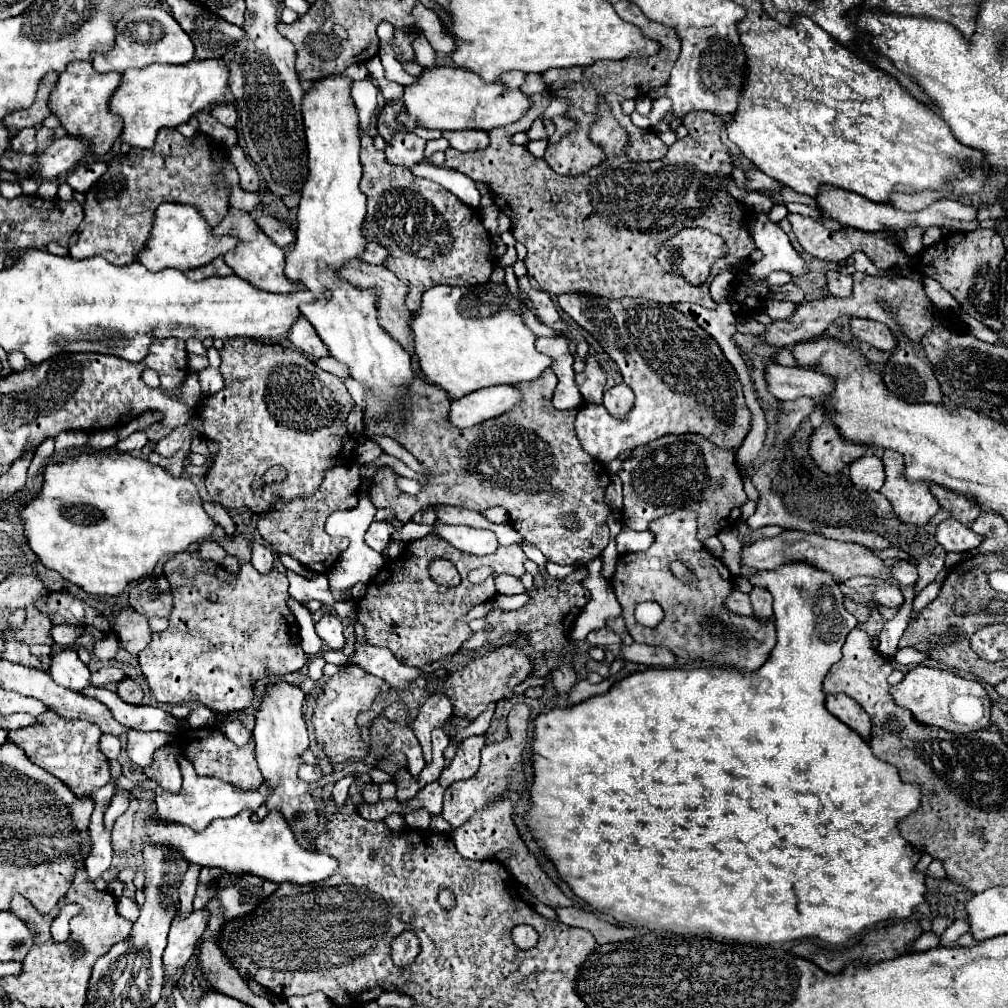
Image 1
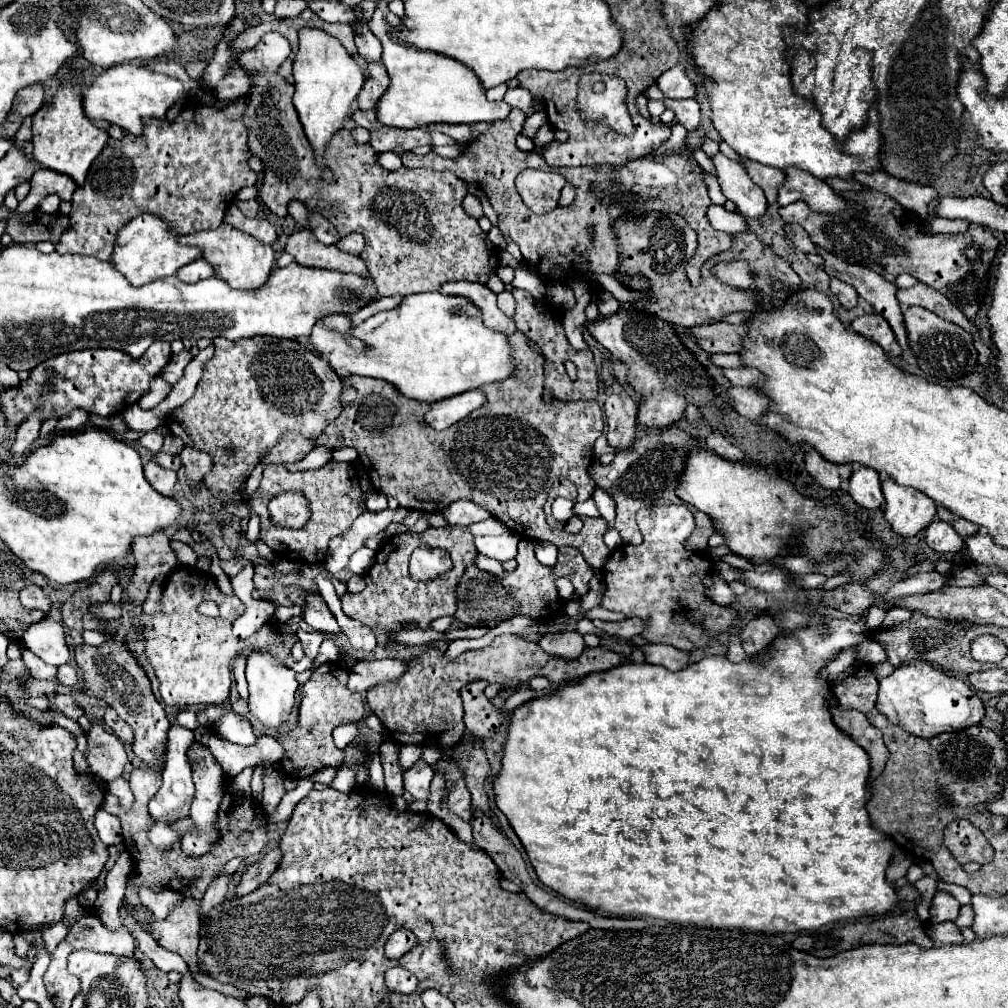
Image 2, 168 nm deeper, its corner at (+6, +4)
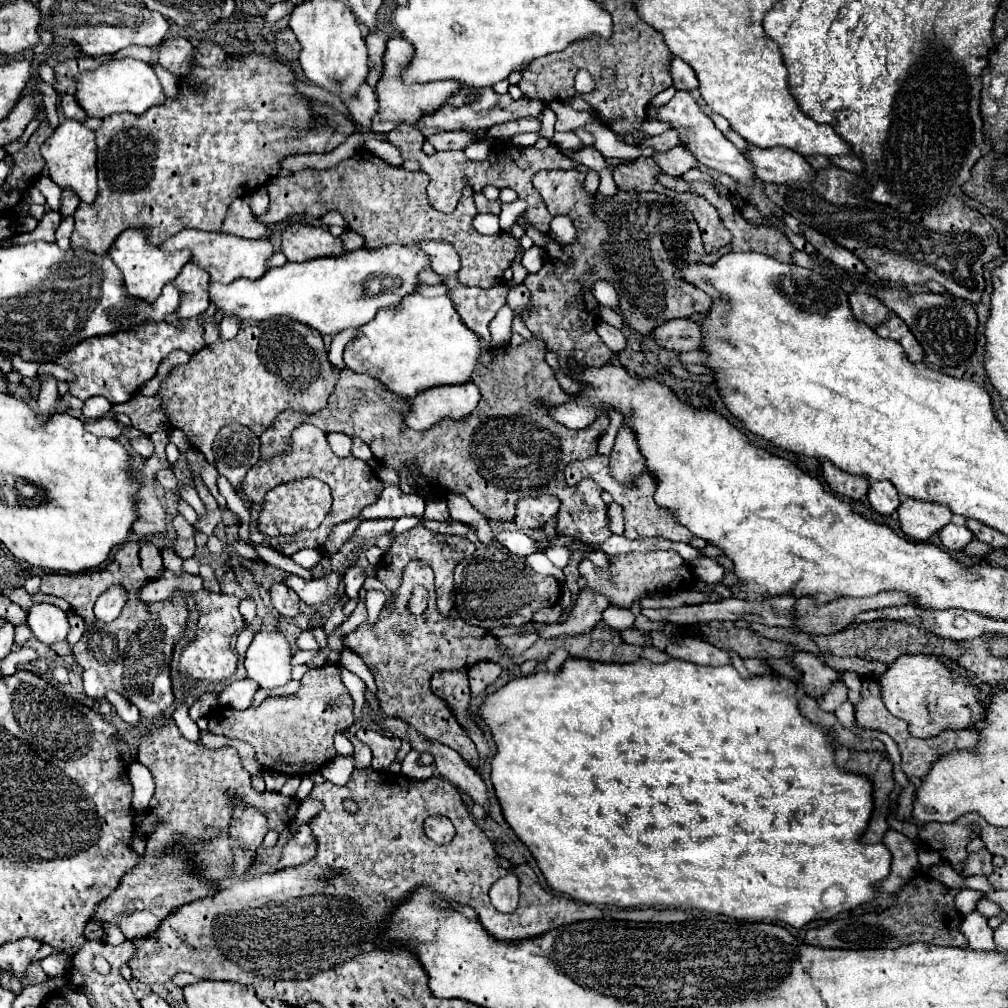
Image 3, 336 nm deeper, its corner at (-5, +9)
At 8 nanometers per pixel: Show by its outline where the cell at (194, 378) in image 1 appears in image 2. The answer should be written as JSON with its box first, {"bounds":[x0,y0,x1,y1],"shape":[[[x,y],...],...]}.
{"bounds":[139,377,171,409],"shape":[[[153,377],[151,389],[149,389],[149,393],[145,393],[145,397],[141,397],[139,407],[141,409],[153,409],[157,403],[161,403],[167,397],[169,391],[171,391],[171,385],[167,385],[161,377]]]}

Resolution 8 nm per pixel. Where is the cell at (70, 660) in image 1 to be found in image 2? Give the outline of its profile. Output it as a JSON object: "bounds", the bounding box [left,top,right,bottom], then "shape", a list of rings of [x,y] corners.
{"bounds":[23,617,71,667],"shape":[[[43,617],[41,621],[29,625],[29,629],[23,635],[23,641],[29,651],[33,651],[49,665],[59,667],[63,663],[69,663],[71,659],[65,641],[65,629],[59,621],[53,621],[51,617]]]}

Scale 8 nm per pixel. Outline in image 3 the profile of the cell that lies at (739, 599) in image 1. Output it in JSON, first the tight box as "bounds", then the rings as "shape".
{"bounds":[692,558,724,586],"shape":[[[700,558],[700,560],[694,560],[692,562],[692,572],[698,580],[710,584],[710,586],[716,586],[722,582],[724,578],[724,568],[720,564],[716,564],[714,560],[710,558]]]}

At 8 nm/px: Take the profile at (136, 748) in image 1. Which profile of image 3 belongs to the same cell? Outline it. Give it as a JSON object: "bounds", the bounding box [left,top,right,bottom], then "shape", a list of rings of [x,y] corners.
{"bounds":[106,692,140,726],"shape":[[[108,692],[108,696],[106,696],[106,700],[114,706],[114,710],[118,712],[118,716],[126,722],[126,724],[130,724],[130,726],[136,726],[138,722],[140,722],[140,714],[138,714],[138,708],[130,702],[130,700],[126,700],[124,696],[120,696],[120,694],[116,694],[116,692]]]}

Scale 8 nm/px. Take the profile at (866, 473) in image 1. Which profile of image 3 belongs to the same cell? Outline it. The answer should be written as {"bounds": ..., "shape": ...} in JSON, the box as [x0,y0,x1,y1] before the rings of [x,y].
{"bounds":[868,480,900,514],"shape":[[[872,480],[868,500],[876,514],[892,514],[900,506],[900,496],[894,484],[888,480]]]}

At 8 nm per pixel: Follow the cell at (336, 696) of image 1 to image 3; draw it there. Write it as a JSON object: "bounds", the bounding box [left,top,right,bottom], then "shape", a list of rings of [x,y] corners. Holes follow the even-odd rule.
{"bounds":[208,664,354,776],"shape":[[[324,664],[304,674],[302,686],[294,696],[266,698],[258,708],[234,710],[228,706],[216,708],[208,714],[208,730],[212,734],[238,738],[254,746],[256,760],[272,772],[290,776],[314,774],[328,760],[336,758],[334,734],[354,722],[354,700],[340,680],[338,664]],[[328,704],[332,704],[328,708]]]}

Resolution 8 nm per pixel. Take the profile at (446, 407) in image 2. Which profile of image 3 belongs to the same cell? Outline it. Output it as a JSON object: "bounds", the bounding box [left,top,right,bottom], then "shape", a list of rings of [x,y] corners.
{"bounds":[404,382,482,430],"shape":[[[474,382],[456,384],[456,388],[432,388],[432,392],[412,398],[412,412],[404,416],[404,422],[414,430],[428,430],[444,418],[462,420],[474,412],[480,398],[482,392]]]}

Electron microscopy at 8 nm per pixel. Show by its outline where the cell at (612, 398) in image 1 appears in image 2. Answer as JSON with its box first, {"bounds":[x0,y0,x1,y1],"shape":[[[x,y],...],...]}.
{"bounds":[605,395,637,451],"shape":[[[609,395],[605,403],[605,417],[607,417],[607,441],[615,451],[625,451],[633,445],[635,435],[637,435],[637,405],[633,403],[631,397],[625,395]]]}

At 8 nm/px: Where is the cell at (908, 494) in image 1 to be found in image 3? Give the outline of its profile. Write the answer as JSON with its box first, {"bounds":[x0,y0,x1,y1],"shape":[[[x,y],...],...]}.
{"bounds":[898,498,952,542],"shape":[[[904,498],[898,508],[898,518],[904,534],[908,534],[912,540],[926,542],[934,532],[950,522],[952,512],[944,504]]]}

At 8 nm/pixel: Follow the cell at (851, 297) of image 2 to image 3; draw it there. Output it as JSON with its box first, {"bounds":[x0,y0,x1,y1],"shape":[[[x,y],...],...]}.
{"bounds":[850,292,888,328],"shape":[[[852,292],[850,294],[850,308],[858,320],[866,322],[872,328],[878,322],[886,320],[886,314],[888,314],[888,308],[884,308],[884,304],[880,304],[878,298],[874,298],[870,294],[866,296],[864,292]]]}

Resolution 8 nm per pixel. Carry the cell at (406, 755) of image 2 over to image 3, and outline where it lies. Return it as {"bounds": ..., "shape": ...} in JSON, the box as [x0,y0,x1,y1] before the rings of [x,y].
{"bounds":[402,750,432,780],"shape":[[[410,750],[410,754],[402,762],[402,774],[408,778],[416,778],[416,780],[428,780],[432,776],[432,766],[420,764],[418,758],[420,758],[420,752]]]}

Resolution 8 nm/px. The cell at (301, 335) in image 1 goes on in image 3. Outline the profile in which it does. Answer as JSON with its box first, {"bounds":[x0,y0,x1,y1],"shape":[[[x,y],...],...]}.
{"bounds":[344,294,488,398],"shape":[[[420,294],[404,296],[402,304],[396,308],[380,308],[376,318],[364,324],[362,332],[352,338],[344,350],[344,364],[354,372],[368,372],[384,386],[392,388],[402,398],[412,398],[422,394],[424,390],[436,386],[452,386],[452,384],[466,384],[472,380],[472,374],[482,366],[480,356],[488,352],[488,346],[482,344],[480,336],[472,332],[456,312],[456,306],[448,296],[424,298]]]}

